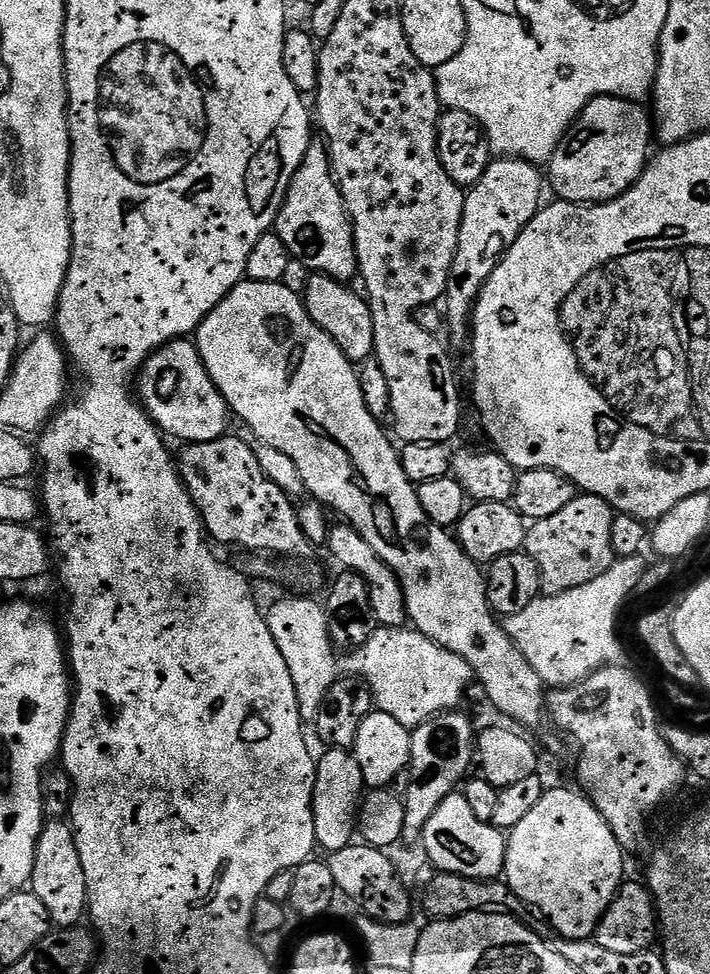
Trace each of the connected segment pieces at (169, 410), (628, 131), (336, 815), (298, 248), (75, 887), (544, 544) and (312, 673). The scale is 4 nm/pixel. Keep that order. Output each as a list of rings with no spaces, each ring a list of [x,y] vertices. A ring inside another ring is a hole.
[[[191,339],[172,340],[168,344],[163,344],[157,352],[153,352],[152,357],[145,362],[144,367],[138,373],[138,400],[143,404],[148,417],[156,423],[157,428],[165,437],[177,436],[184,444],[214,442],[219,436],[229,431],[230,409],[228,404],[222,398],[218,386],[214,386],[202,362],[200,352]]]
[[[599,96],[585,106],[546,165],[547,183],[551,191],[553,188],[557,192],[555,195],[559,199],[568,200],[572,204],[604,204],[626,194],[626,190],[630,190],[630,186],[642,178],[644,167],[650,159],[648,147],[652,140],[654,144],[654,124],[649,113],[647,116],[640,108],[643,107],[637,101],[623,100],[617,96]]]
[[[328,748],[325,753],[325,756],[321,755],[316,762],[312,813],[317,845],[321,849],[324,847],[325,853],[331,854],[353,843],[358,832],[358,813],[366,785],[362,778],[362,770],[351,751]]]
[[[314,142],[306,150],[306,158],[302,158],[302,166],[298,166],[290,182],[290,190],[280,208],[274,230],[280,235],[282,242],[286,242],[286,250],[290,250],[293,260],[304,264],[309,273],[332,276],[345,282],[357,279],[356,243],[352,233],[352,219],[348,216],[340,186],[332,175],[332,163],[328,157],[327,147],[323,143]]]
[[[49,819],[40,831],[34,854],[30,891],[38,894],[38,898],[46,906],[46,914],[50,914],[57,929],[71,928],[83,921],[80,919],[85,919],[88,911],[86,870],[82,870],[82,858],[78,854],[71,823]]]
[[[580,494],[577,495],[574,502],[570,502],[570,506],[558,510],[558,514],[550,514],[550,518],[537,520],[527,529],[524,548],[528,556],[534,558],[540,571],[541,593],[557,596],[566,590],[574,590],[574,586],[586,586],[586,582],[594,582],[594,578],[598,578],[600,575],[606,574],[606,570],[610,570],[614,559],[610,546],[613,515],[614,510],[602,498]]]
[[[292,596],[289,600],[280,600],[272,609],[267,609],[266,619],[286,666],[290,666],[290,678],[294,678],[294,690],[300,707],[300,718],[305,722],[315,721],[318,706],[326,690],[342,675],[338,649],[332,643],[328,633],[328,619],[324,613],[323,603],[318,599],[307,600],[304,596]]]

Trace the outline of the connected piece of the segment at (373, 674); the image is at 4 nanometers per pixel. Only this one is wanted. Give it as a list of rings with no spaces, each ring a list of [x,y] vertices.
[[[411,627],[402,628],[381,628],[366,641],[360,648],[351,653],[348,664],[353,673],[365,680],[372,687],[372,698],[375,707],[379,711],[390,714],[402,726],[414,729],[422,726],[430,718],[439,716],[441,712],[450,712],[461,707],[464,695],[468,692],[468,687],[474,684],[474,673],[472,667],[445,648],[439,648],[430,638],[426,638],[422,633],[413,630]]]

